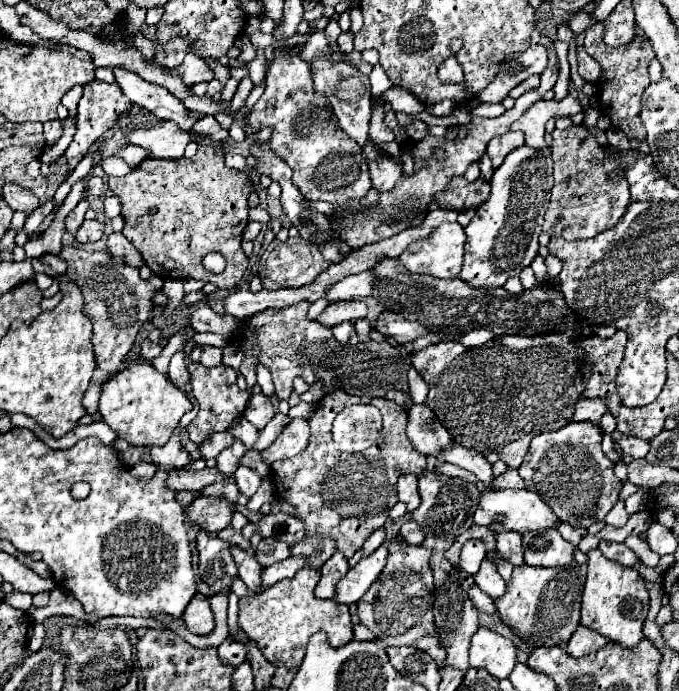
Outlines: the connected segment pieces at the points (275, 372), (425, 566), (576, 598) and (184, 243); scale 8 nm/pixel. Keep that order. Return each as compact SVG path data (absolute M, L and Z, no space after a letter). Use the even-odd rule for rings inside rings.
M301 300L297 306L281 308L281 310L269 308L241 322L239 328L241 332L237 332L229 342L239 346L245 354L239 370L245 376L249 388L253 388L255 366L257 366L253 358L253 346L259 344L259 364L269 368L275 384L275 394L279 396L279 400L289 398L295 376L301 376L307 384L313 384L315 380L323 380L327 392L335 388L343 388L349 394L365 396L365 398L383 398L389 388L407 390L405 360L399 356L393 344L371 342L367 346L363 344L339 346L331 334L331 328L319 324L317 320L309 320L307 310L309 310L309 302Z
M391 544L391 554L387 558L387 566L379 574L379 578L371 584L371 588L357 602L361 622L375 634L375 638L383 646L415 646L437 660L443 666L445 652L439 648L439 640L435 638L433 628L433 574L429 568L431 550L423 546Z
M571 562L563 568L533 568L517 566L507 582L505 594L495 600L497 616L509 626L523 644L533 646L567 646L571 634L579 626L581 590L585 584L587 564Z
M203 146L197 150L193 158L179 158L179 160L157 160L157 158L145 158L139 166L133 168L131 174L121 178L107 178L107 186L113 190L115 196L121 200L121 214L125 218L123 235L141 252L145 264L153 270L153 274L161 278L195 278L213 282L217 288L235 288L239 280L243 278L249 258L241 250L241 234L249 222L247 212L247 196L251 192L251 186L247 182L247 176L241 170L225 166L225 160L221 156L215 156L207 152L211 148ZM149 208L157 208L157 212L151 218L147 216ZM207 252L221 252L227 260L227 268L223 274L207 274L207 270L201 266L201 258Z

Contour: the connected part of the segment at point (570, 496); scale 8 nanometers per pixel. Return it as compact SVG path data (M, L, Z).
M571 422L559 432L535 436L531 442L531 456L521 464L519 474L525 480L525 488L539 492L559 520L569 522L573 528L588 528L596 520L603 520L617 502L623 484L613 468L615 462L601 452L601 428L587 422Z

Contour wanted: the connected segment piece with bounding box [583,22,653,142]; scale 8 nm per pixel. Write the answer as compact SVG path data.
M595 22L593 26L589 26L585 30L585 50L589 56L593 56L593 60L599 62L601 66L601 76L597 80L597 96L599 96L599 106L601 106L601 114L607 116L611 120L611 126L615 130L625 132L625 136L631 142L643 142L645 140L645 132L643 132L643 124L639 120L639 100L643 90L649 86L649 74L647 74L647 66L653 60L653 50L647 38L643 36L635 36L635 40L631 40L631 44L625 44L621 48L611 48L603 42L603 22Z

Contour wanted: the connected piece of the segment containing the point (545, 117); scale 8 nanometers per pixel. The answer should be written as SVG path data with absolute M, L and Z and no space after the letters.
M565 96L563 100L539 100L535 102L513 126L511 130L521 130L525 134L525 144L531 148L547 148L545 142L545 124L551 118L563 118L563 116L575 116L583 110L577 98Z

